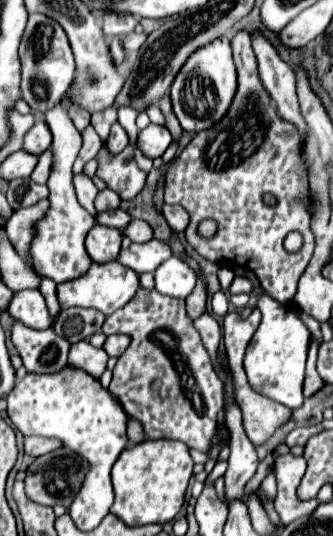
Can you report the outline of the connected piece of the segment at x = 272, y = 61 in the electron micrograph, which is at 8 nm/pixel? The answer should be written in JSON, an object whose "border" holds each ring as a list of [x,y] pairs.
{"border":[[[260,34],[252,36],[252,46],[254,46],[256,58],[258,58],[258,72],[260,72],[260,80],[262,80],[264,88],[276,102],[278,114],[284,120],[296,124],[300,138],[302,138],[300,146],[304,146],[304,136],[308,134],[308,126],[304,124],[304,118],[300,116],[294,70],[286,62],[280,60],[278,52],[264,36],[260,36]]]}

